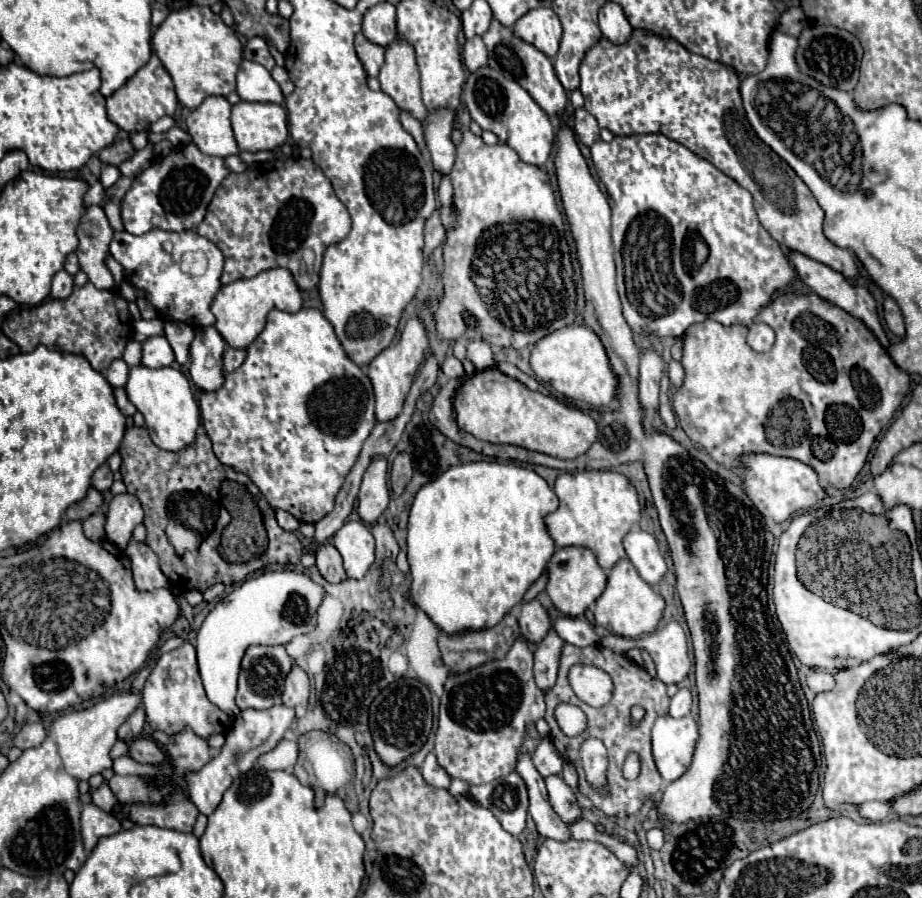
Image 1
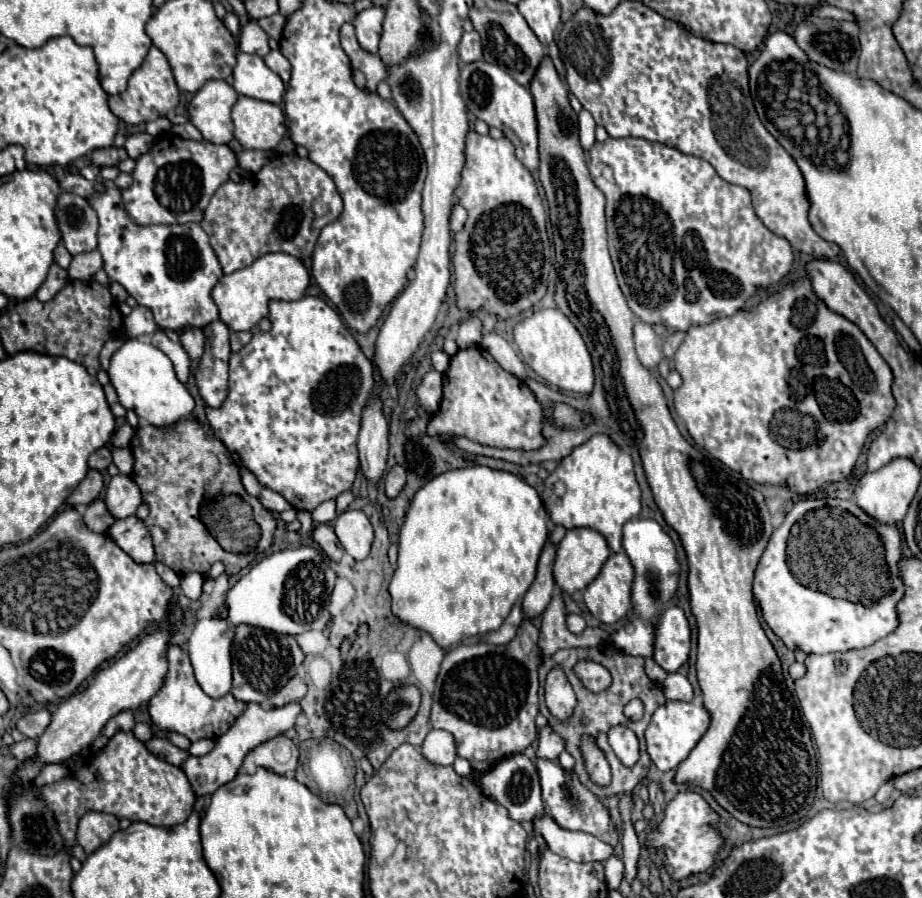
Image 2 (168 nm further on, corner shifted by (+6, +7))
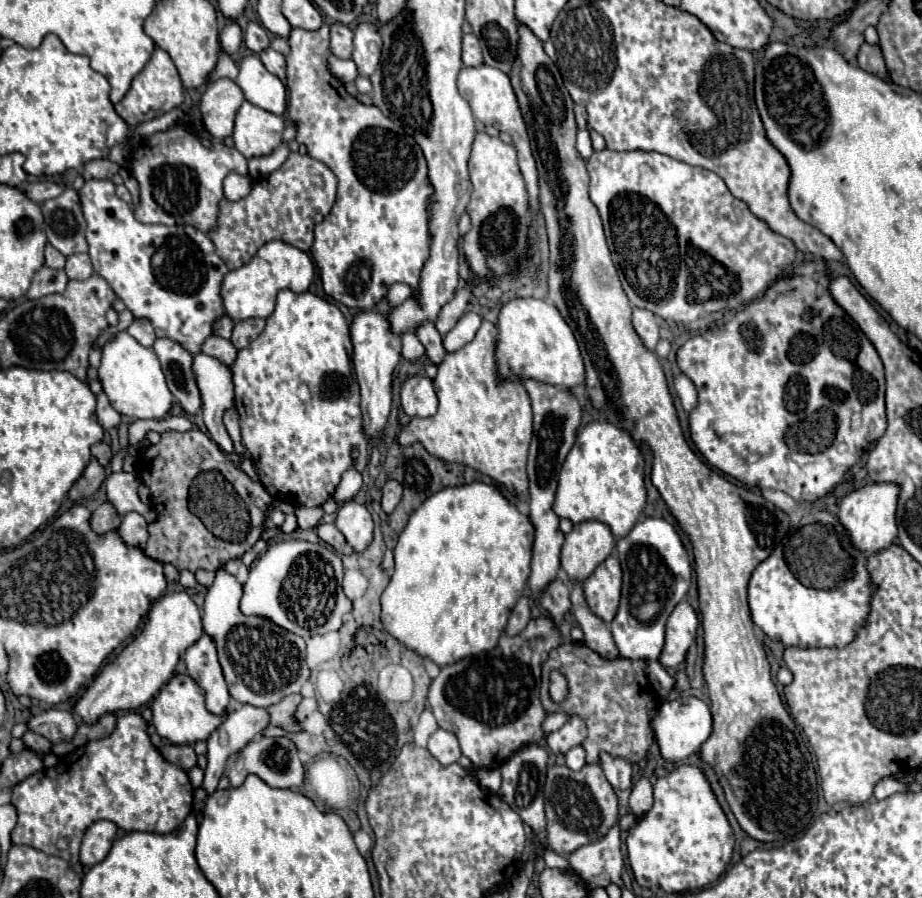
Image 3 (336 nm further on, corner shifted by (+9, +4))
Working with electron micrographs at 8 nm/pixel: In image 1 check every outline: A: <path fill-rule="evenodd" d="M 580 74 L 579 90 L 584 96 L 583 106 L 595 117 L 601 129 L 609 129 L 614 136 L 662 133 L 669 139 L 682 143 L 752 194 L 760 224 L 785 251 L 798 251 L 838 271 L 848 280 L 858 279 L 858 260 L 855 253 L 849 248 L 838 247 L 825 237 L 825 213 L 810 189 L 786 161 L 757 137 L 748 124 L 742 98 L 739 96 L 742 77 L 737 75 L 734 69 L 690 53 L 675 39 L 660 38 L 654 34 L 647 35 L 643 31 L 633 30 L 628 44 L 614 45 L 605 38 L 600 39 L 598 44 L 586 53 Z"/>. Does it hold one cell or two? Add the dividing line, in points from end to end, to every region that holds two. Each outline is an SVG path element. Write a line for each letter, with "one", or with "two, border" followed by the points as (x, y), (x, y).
A: one

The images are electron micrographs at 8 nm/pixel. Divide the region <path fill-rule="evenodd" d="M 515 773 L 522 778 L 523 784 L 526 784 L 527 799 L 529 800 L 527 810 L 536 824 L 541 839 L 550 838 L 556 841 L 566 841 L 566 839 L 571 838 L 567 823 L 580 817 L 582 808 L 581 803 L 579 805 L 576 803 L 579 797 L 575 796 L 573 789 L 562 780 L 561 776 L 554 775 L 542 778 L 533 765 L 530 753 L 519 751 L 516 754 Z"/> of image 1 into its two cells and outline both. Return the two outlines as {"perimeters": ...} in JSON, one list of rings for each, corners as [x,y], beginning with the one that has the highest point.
{"perimeters":[[[[518,752],[515,758],[515,773],[526,784],[529,800],[528,812],[536,824],[537,832],[543,838],[566,841],[571,838],[567,823],[551,809],[547,800],[545,778],[535,769],[530,753]]],[[[561,776],[545,777],[545,784],[548,804],[562,821],[570,823],[581,816],[582,805],[576,803],[579,797],[575,796],[573,789],[562,780]]]]}

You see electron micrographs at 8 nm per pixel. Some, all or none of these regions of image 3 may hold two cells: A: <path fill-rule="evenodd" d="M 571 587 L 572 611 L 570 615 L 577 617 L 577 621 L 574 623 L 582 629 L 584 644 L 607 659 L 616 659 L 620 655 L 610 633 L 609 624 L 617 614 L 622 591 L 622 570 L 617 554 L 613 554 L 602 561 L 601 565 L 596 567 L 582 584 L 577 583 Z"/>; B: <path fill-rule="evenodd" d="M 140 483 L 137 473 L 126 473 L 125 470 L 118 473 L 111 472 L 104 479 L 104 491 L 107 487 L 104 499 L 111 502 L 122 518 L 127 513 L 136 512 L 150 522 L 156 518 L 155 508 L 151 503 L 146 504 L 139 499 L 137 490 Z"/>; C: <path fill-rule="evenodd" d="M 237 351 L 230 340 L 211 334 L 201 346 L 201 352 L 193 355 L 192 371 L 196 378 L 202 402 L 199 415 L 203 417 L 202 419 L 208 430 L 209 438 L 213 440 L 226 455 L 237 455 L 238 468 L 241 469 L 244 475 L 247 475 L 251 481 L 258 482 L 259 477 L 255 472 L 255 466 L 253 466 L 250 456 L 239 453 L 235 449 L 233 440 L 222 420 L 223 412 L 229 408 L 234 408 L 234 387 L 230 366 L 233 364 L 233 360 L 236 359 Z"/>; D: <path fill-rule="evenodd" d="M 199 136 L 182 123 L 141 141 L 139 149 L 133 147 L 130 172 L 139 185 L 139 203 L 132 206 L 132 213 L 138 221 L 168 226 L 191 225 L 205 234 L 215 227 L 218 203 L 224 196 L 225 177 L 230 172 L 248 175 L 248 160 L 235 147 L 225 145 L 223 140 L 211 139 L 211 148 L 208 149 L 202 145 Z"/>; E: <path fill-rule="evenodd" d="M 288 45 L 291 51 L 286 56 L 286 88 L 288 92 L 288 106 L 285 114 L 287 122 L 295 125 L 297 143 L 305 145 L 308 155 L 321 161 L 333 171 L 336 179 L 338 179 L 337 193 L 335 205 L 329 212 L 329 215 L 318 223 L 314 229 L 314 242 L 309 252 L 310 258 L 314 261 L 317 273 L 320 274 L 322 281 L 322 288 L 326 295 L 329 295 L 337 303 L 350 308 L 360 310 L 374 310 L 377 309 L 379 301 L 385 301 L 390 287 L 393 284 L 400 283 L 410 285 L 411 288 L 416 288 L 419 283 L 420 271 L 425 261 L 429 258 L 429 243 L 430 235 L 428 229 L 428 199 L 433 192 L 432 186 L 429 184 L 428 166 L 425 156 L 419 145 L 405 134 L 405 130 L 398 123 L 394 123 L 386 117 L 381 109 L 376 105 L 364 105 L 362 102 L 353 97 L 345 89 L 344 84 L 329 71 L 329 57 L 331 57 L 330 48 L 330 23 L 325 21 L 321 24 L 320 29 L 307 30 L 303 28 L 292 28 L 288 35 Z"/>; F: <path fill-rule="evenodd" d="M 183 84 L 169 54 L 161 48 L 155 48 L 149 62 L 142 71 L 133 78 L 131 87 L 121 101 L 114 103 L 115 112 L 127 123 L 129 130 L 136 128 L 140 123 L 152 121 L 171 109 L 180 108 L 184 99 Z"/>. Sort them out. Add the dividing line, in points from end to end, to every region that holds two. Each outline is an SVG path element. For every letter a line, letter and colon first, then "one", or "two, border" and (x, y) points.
A: two, border (582, 584), (581, 587), (586, 605), (608, 625)
B: one
C: two, border (201, 352), (209, 354), (229, 366)
D: one
E: one
F: one

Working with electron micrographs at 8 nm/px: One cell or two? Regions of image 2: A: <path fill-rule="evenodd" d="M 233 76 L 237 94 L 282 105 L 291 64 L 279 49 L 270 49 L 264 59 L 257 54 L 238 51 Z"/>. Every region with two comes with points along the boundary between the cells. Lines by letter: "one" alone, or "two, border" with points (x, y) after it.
A: two, border (264, 59), (263, 61), (285, 84)

